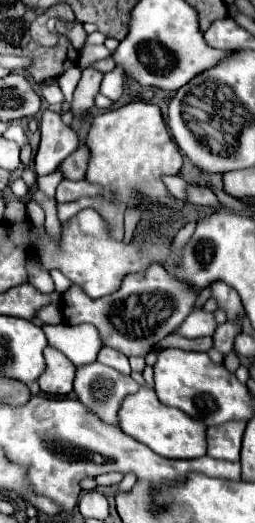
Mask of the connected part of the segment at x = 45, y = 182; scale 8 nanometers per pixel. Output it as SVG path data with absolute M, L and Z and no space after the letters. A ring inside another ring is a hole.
M56 170L52 174L37 177L37 187L48 197L55 197L56 188L62 179L63 175Z

